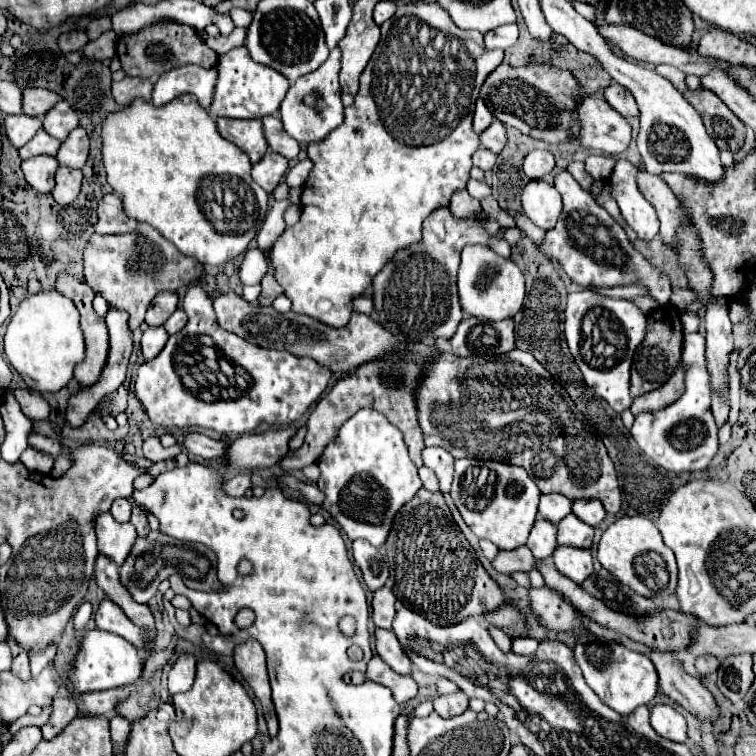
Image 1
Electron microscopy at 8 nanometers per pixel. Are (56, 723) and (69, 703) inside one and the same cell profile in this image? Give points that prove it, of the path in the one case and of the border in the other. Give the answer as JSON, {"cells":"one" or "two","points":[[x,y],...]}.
{"cells":"one","points":[[61,712]]}

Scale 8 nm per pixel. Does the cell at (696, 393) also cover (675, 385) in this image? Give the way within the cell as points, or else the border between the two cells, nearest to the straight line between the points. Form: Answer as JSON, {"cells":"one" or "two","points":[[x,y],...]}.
{"cells":"two","points":[[634,417],[641,415],[643,412],[666,408],[682,396],[687,387],[687,377],[686,365],[680,365]]}

